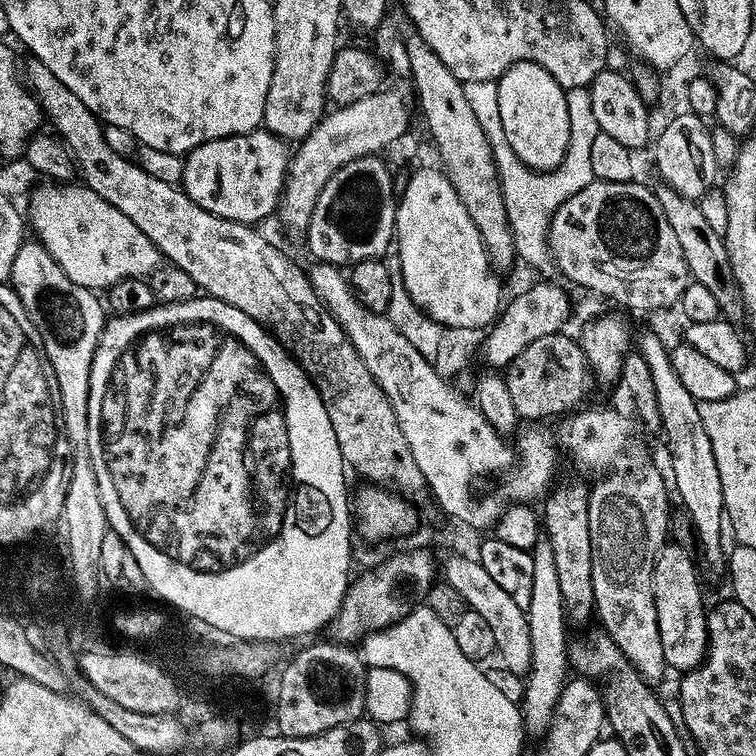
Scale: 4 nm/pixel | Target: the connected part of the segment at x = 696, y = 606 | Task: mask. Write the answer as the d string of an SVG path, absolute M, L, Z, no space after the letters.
M665 542L656 550L652 570L654 606L658 618L658 634L662 642L664 663L669 669L697 668L708 653L708 612L704 596L700 593L700 580L696 568L681 543Z

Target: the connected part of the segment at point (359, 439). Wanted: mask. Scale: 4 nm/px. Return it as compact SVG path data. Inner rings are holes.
M32 58L29 59L29 61L29 64L26 65L25 68L23 65L22 68L23 83L30 89L31 94L36 97L43 115L47 117L47 119L48 116L52 119L53 126L57 128L55 131L58 133L60 140L67 145L67 149L71 153L72 159L75 161L75 167L78 169L79 175L84 175L83 183L86 187L90 190L94 190L94 194L98 194L106 202L110 202L110 206L122 210L122 214L126 214L126 218L130 218L130 222L134 222L134 226L138 226L138 230L142 230L142 234L146 234L146 238L150 238L150 242L154 242L154 246L160 251L161 257L163 257L171 267L186 270L186 274L190 274L190 278L194 278L196 287L201 293L213 296L214 299L226 302L230 306L238 306L238 310L242 310L242 314L254 318L254 322L258 322L267 330L267 332L272 333L272 335L288 349L288 353L299 362L300 369L312 379L313 386L318 390L318 394L326 406L326 414L330 414L330 426L334 426L334 438L338 438L338 450L342 454L345 465L347 465L351 471L353 468L358 475L365 476L365 478L368 479L365 481L367 481L369 485L377 488L387 488L388 491L395 492L396 495L404 497L404 499L409 502L417 502L416 500L420 500L423 496L426 496L426 493L428 492L428 483L422 478L422 470L418 470L418 462L414 462L414 454L410 454L410 446L406 446L406 438L402 438L402 430L394 418L394 410L390 406L390 402L386 398L382 386L378 386L378 382L374 380L374 374L370 374L370 370L366 368L366 362L362 362L358 350L354 348L350 342L350 338L348 338L342 330L342 326L333 318L330 314L330 310L318 298L314 286L308 280L308 272L305 271L305 269L300 269L299 266L288 257L289 253L287 251L280 251L266 242L266 240L262 238L262 234L260 234L253 225L239 224L233 220L227 220L226 218L215 216L206 210L202 210L202 206L198 206L194 203L194 201L190 199L184 191L177 187L176 184L168 184L164 180L159 180L148 172L147 167L141 166L141 168L139 168L138 165L131 164L126 157L119 156L119 154L108 145L107 138L100 133L101 125L98 123L96 113L91 112L91 110L61 82L59 76L50 74L50 70L46 70L46 66L40 60Z

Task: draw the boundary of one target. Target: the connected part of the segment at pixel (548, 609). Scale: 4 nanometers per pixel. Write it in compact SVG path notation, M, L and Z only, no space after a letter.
M540 532L537 536L535 546L531 549L533 561L533 581L529 588L528 607L526 615L529 622L530 646L531 646L531 664L526 673L526 688L523 698L520 698L522 724L527 733L543 733L548 725L551 724L552 715L556 710L558 698L561 696L561 690L568 680L568 641L566 642L566 624L568 618L564 614L564 603L561 598L561 591L558 585L558 574L555 569L554 550L550 544L548 536Z

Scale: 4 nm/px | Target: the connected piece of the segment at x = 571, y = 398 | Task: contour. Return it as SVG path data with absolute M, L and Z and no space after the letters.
M559 332L538 338L516 355L505 368L504 377L519 419L538 422L541 421L538 419L556 413L571 413L585 403L583 400L587 398L592 384L594 385L593 373L581 345L565 334Z

